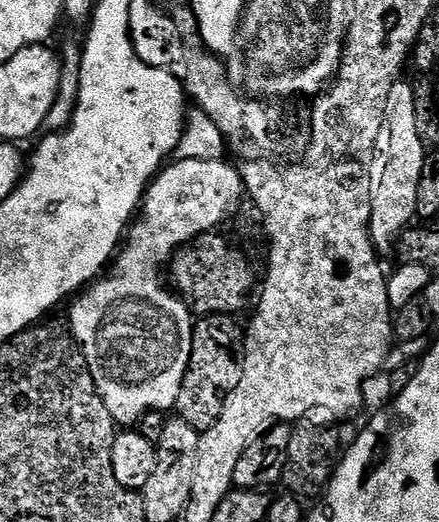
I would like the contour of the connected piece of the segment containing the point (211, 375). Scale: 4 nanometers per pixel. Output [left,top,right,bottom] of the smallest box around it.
[175,313,245,433]

